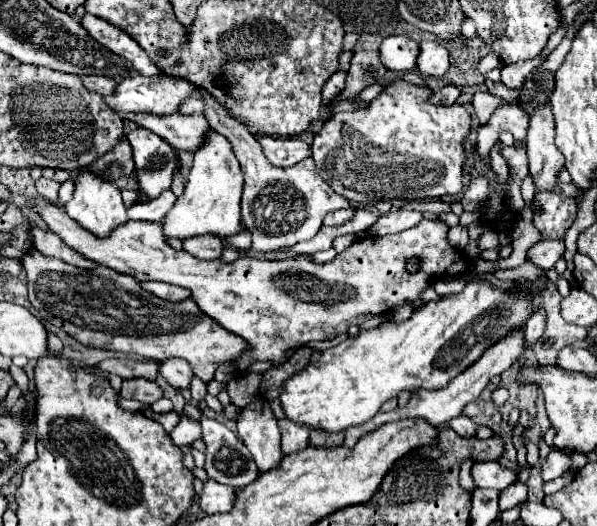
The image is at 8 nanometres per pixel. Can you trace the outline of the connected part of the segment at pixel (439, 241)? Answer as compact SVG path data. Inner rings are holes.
M31 202L31 204L37 208L41 218L47 222L47 226L55 234L59 234L69 248L83 254L85 258L89 258L89 260L93 260L101 266L113 268L121 274L133 276L139 282L159 280L159 282L167 282L167 284L175 284L175 286L183 286L183 288L191 290L191 298L201 308L201 312L205 312L205 316L213 318L217 324L227 328L231 334L241 336L251 346L245 352L241 352L241 356L235 358L235 366L237 366L239 374L245 374L255 360L269 360L273 366L279 366L287 360L289 350L293 350L297 346L303 346L307 342L331 340L337 334L341 334L341 324L343 322L351 324L359 316L383 314L383 312L393 310L393 308L403 306L403 304L411 304L413 308L417 308L417 306L423 304L423 300L419 300L419 292L423 292L429 286L427 278L455 276L455 272L469 270L469 264L463 258L463 254L447 244L449 226L445 222L427 220L427 218L423 218L417 226L413 226L409 230L403 230L403 232L397 232L397 234L391 234L391 236L383 236L383 238L363 236L363 238L355 240L347 250L337 254L337 258L327 262L327 264L315 264L313 256L309 256L309 254L301 254L297 258L291 256L291 258L283 258L283 260L265 260L265 258L241 256L239 260L229 264L229 262L223 262L223 260L201 262L201 260L189 256L185 250L181 250L181 252L173 250L169 246L169 242L165 240L165 236L161 236L161 224L159 222L133 222L133 220L129 220L123 226L115 228L111 232L111 236L97 238L91 232L85 232L85 228L81 228L75 220L71 220L65 214L65 208L55 206L51 202ZM411 258L419 260L419 264L421 264L417 274L409 274L405 270L405 266Z

